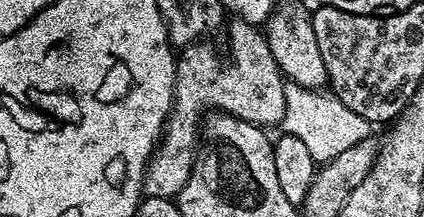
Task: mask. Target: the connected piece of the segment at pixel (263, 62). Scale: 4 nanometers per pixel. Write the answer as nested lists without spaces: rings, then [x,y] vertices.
[[[237,17],[227,23],[227,30],[228,58],[223,58],[214,47],[204,46],[208,44],[193,44],[179,51],[175,101],[172,102],[172,111],[164,126],[160,144],[144,174],[144,192],[147,196],[175,199],[182,192],[186,180],[190,180],[198,157],[200,110],[215,108],[261,128],[269,128],[275,122],[277,125],[284,121],[287,83],[280,65],[276,63],[274,52],[270,52],[267,33],[259,25]]]

